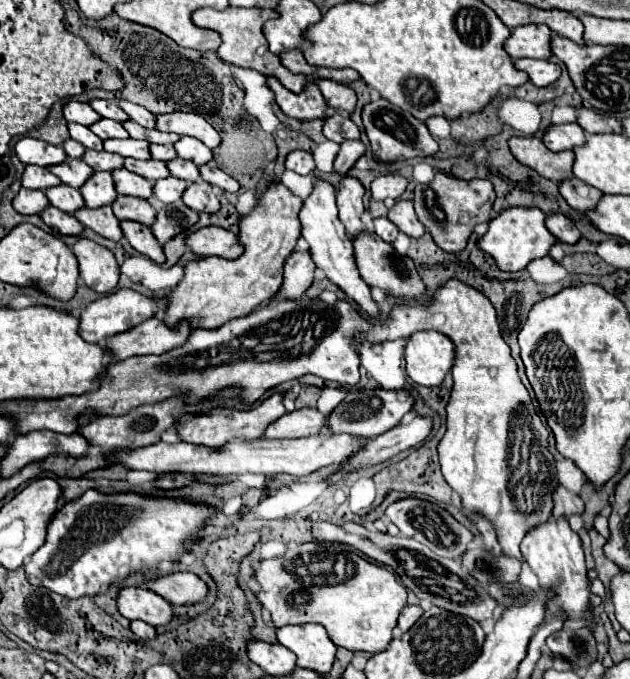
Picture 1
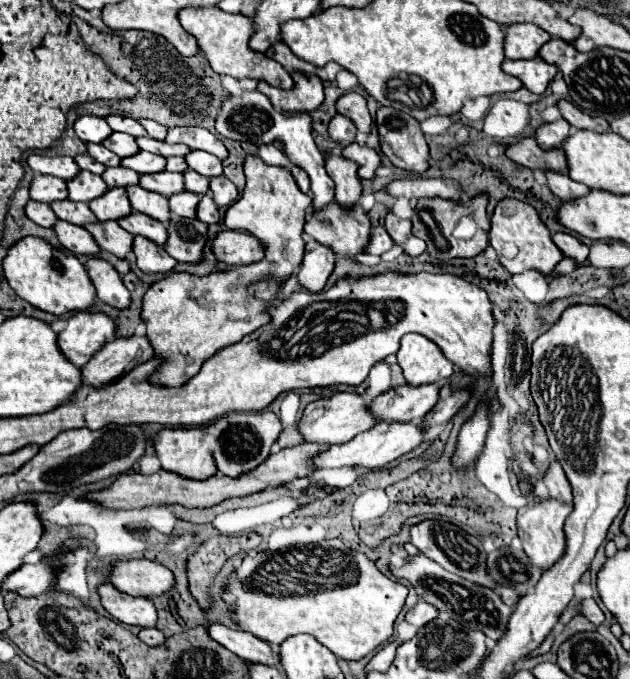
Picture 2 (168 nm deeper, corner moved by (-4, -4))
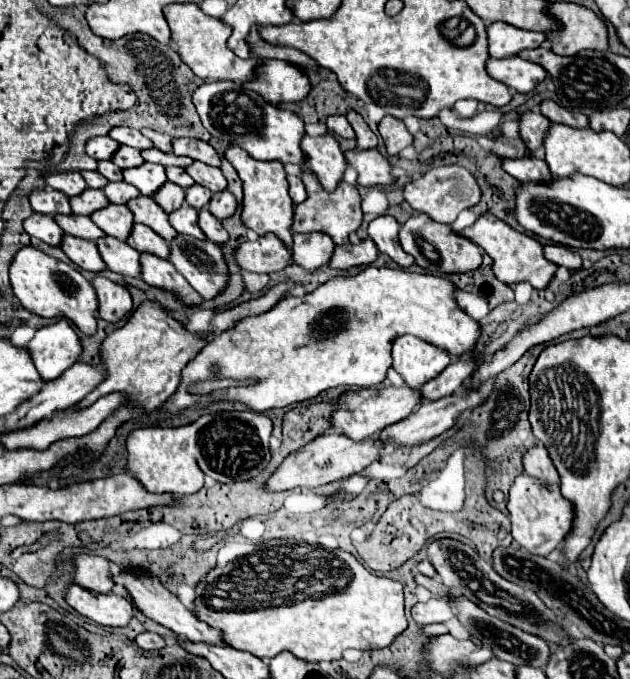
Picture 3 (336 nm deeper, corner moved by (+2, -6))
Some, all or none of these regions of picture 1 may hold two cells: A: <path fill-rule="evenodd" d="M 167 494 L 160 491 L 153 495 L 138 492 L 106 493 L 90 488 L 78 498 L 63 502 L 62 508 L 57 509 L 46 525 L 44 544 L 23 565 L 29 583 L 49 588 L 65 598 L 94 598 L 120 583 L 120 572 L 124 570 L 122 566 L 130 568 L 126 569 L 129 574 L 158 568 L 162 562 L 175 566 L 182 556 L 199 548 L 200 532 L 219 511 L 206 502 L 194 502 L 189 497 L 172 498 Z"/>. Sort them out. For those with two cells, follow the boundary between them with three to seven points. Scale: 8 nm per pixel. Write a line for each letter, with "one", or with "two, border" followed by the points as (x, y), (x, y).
A: one

